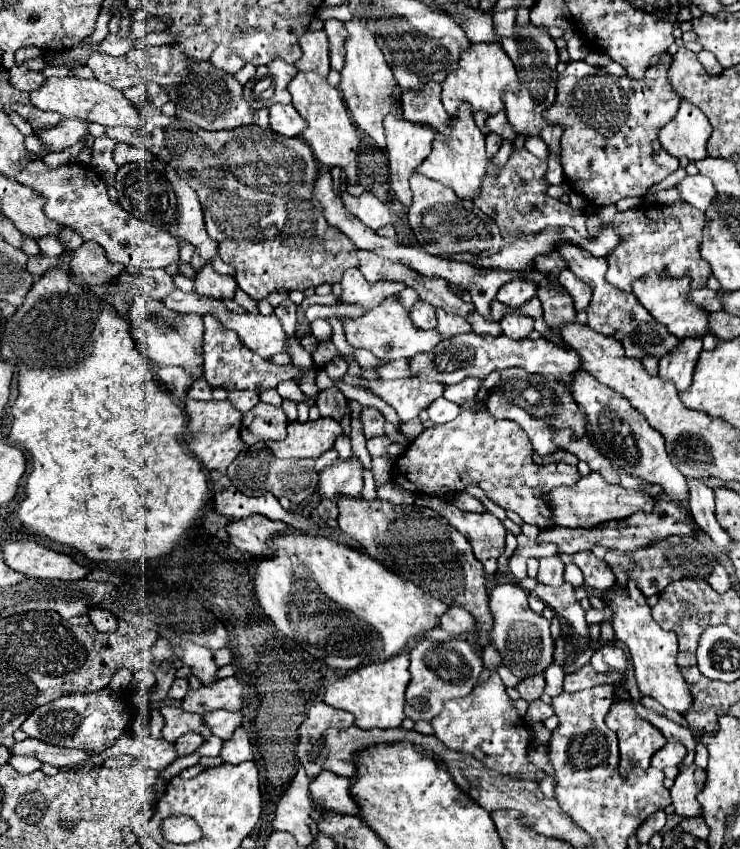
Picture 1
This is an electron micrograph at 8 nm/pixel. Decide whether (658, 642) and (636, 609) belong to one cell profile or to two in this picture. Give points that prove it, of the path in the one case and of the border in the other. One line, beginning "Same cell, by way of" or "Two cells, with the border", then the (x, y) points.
Same cell, by way of (639, 631)

